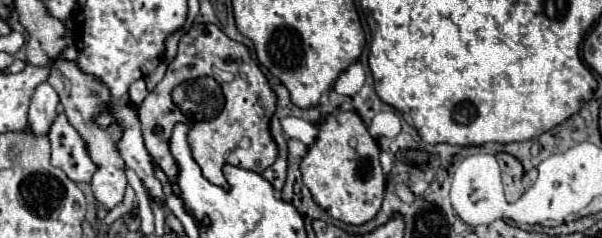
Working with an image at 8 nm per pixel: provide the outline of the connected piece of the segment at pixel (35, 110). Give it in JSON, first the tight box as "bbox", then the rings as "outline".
{"bbox":[27,83,59,135],"outline":[[[41,83],[31,99],[27,131],[33,135],[47,135],[57,117],[57,103],[59,95],[55,93],[55,89],[49,83]]]}

